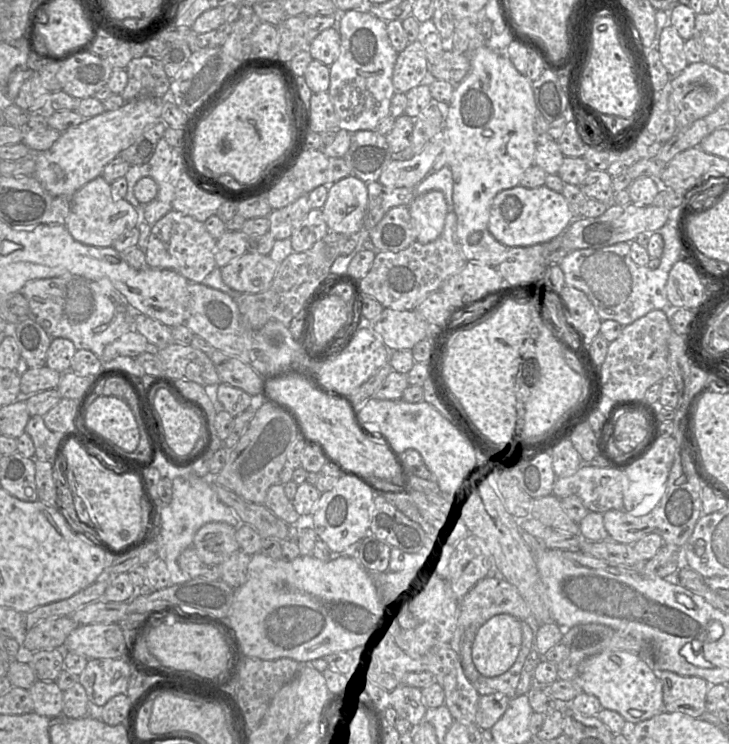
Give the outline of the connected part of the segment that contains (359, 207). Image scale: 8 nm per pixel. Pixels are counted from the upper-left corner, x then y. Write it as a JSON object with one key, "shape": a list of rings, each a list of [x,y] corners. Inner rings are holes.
{"shape":[[[348,176],[329,186],[327,200],[321,209],[329,231],[355,236],[362,230],[367,206],[367,184],[354,176]]]}

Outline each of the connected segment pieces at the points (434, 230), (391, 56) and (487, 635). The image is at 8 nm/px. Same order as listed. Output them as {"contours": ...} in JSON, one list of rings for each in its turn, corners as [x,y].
{"contours":[[[[430,191],[413,199],[408,205],[416,230],[416,242],[426,244],[442,233],[448,206],[440,191]]],[[[338,11],[334,27],[340,34],[340,54],[329,67],[328,94],[338,116],[338,128],[350,133],[375,130],[381,120],[390,115],[391,99],[396,93],[392,77],[398,52],[387,34],[387,22],[371,13]]],[[[498,614],[477,631],[472,644],[472,660],[480,674],[496,677],[515,663],[523,638],[522,623],[510,614]]]]}

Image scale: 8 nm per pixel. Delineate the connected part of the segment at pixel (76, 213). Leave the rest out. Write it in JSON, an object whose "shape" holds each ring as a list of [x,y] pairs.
{"shape":[[[99,176],[86,183],[73,194],[70,213],[64,225],[71,236],[82,244],[95,247],[111,247],[121,234],[137,227],[138,224],[139,213],[136,208],[124,198],[114,196],[111,185]]]}

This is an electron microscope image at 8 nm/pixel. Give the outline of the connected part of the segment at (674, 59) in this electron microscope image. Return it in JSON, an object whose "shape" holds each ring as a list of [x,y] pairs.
{"shape":[[[673,26],[663,28],[658,45],[661,62],[671,76],[677,76],[688,65],[684,40]]]}

